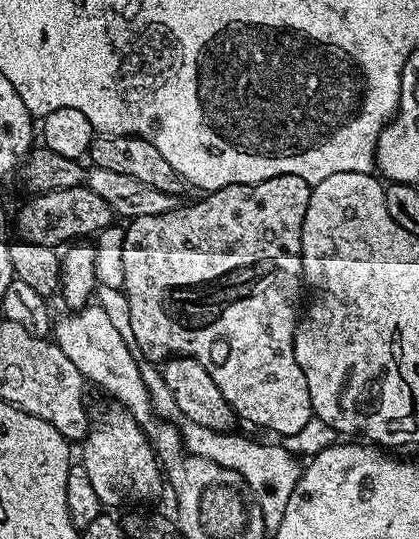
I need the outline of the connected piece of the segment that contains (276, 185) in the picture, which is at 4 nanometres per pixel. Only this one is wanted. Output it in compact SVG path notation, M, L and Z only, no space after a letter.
M275 175L275 179L263 179L250 185L228 185L222 189L212 190L202 201L194 205L178 207L163 215L143 215L134 217L124 226L123 239L123 279L127 303L131 303L131 335L136 352L146 362L161 363L170 355L190 357L203 367L207 367L207 375L215 379L219 391L223 391L223 399L231 403L231 407L242 422L250 421L261 429L270 429L273 433L282 433L285 437L293 437L308 427L314 420L311 407L311 391L307 391L307 379L303 376L303 367L295 359L293 336L299 320L301 301L301 232L303 231L303 215L307 211L311 186L299 175Z

